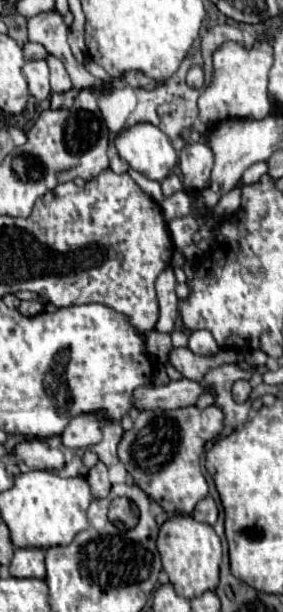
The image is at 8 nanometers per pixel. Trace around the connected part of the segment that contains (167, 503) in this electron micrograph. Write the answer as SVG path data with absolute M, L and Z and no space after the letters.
M215 404L209 408L177 408L139 412L131 430L123 432L117 454L135 484L147 492L167 514L191 514L195 504L207 496L207 482L201 474L201 454L205 440L213 440L223 430L223 412Z

